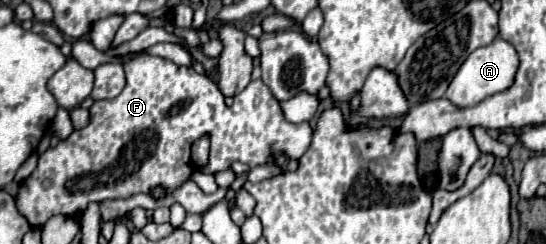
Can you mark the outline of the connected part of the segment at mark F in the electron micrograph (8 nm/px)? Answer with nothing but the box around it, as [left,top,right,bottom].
[16,52,310,228]

